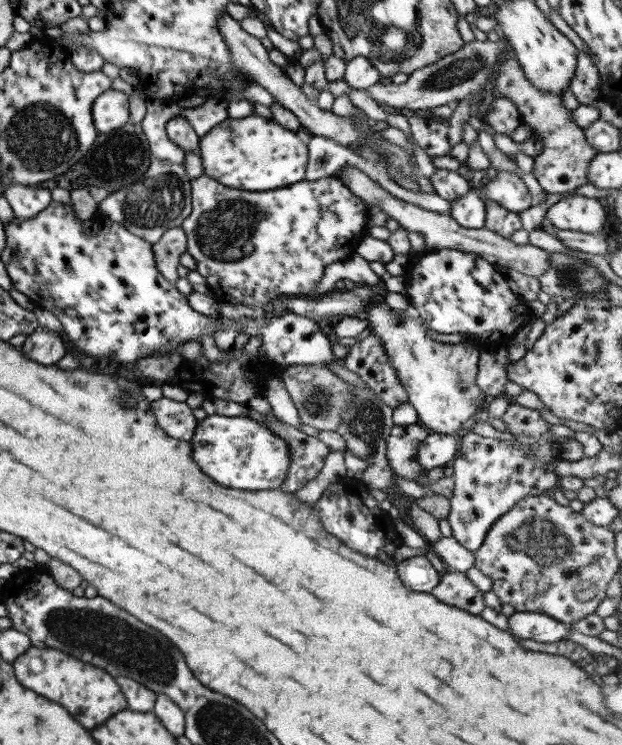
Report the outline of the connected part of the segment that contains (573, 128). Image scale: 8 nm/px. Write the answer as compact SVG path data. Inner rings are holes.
M512 53L505 54L503 60L497 64L491 88L494 94L514 104L519 113L520 125L528 124L533 134L540 136L544 147L542 153L533 158L534 166L531 173L545 192L570 193L579 186L589 184L587 182L588 166L598 155L598 150L594 150L594 147L588 144L584 129L572 121L572 111L564 108L563 94L543 92L532 85Z

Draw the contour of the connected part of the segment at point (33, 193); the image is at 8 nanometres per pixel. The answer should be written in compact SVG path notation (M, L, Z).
M20 183L4 186L3 195L8 200L14 217L20 219L32 219L52 201L50 190Z

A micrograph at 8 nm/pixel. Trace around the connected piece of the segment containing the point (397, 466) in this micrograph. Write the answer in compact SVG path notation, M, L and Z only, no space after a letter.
M393 424L390 436L386 438L386 458L396 477L416 480L425 468L418 464L418 446L430 434L422 424L396 426Z

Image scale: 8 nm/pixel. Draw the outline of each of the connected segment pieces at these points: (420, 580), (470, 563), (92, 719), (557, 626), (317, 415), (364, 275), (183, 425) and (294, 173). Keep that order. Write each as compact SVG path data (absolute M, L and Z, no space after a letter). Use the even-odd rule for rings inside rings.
M424 555L404 559L396 564L396 568L401 582L414 592L430 593L441 580L438 572Z
M442 537L430 545L430 551L439 556L444 564L448 564L448 570L466 573L474 567L475 554L464 549L453 537Z
M30 646L11 664L22 686L46 696L48 700L62 704L84 728L94 728L118 710L126 708L126 698L122 696L116 680L108 672L60 650Z
M515 612L509 616L510 632L536 642L556 642L568 636L569 625L538 612Z
M324 364L318 365L292 365L283 370L282 380L286 390L298 409L300 422L312 428L332 430L338 432L342 423L342 412L354 401L354 392L348 382L344 382L338 374L334 374Z
M355 250L349 257L324 267L322 279L316 283L314 293L331 294L335 290L338 280L351 285L378 286L382 278L370 269L369 261L362 258Z
M167 397L150 401L150 412L156 416L158 426L176 440L190 441L198 420L186 401L178 402Z
M251 115L246 118L230 118L218 123L210 132L200 137L201 162L204 175L219 184L238 190L274 190L303 181L308 165L308 145L292 130L284 128L273 118Z

